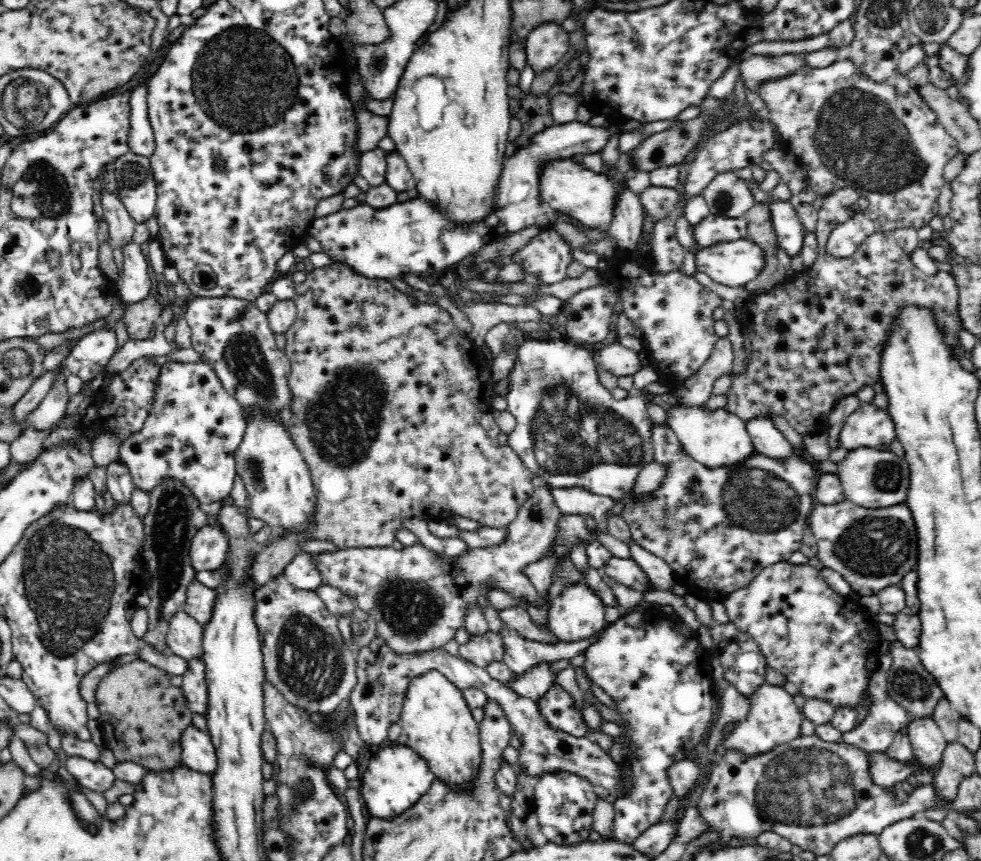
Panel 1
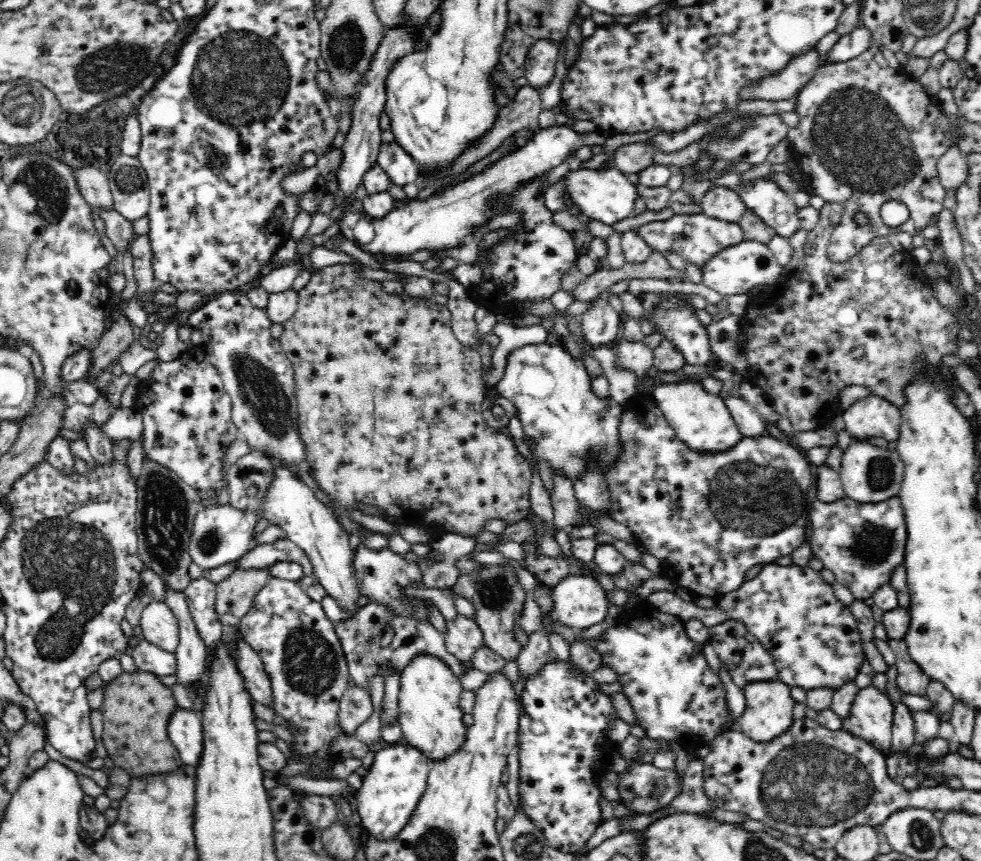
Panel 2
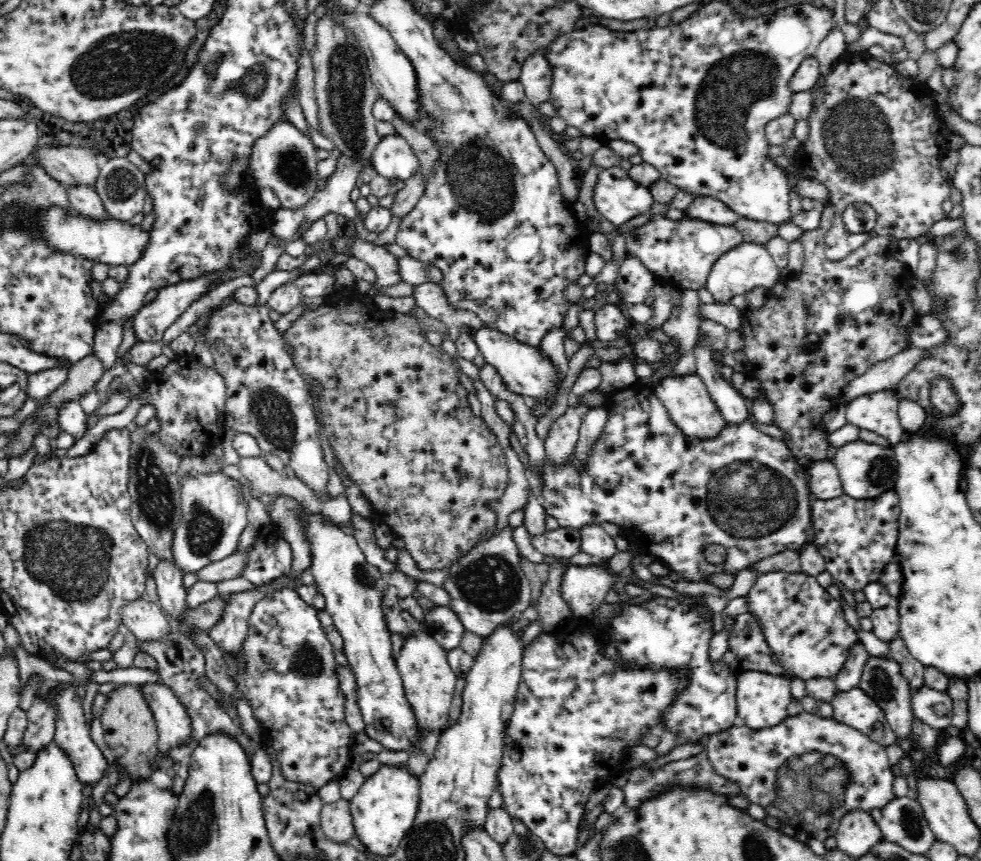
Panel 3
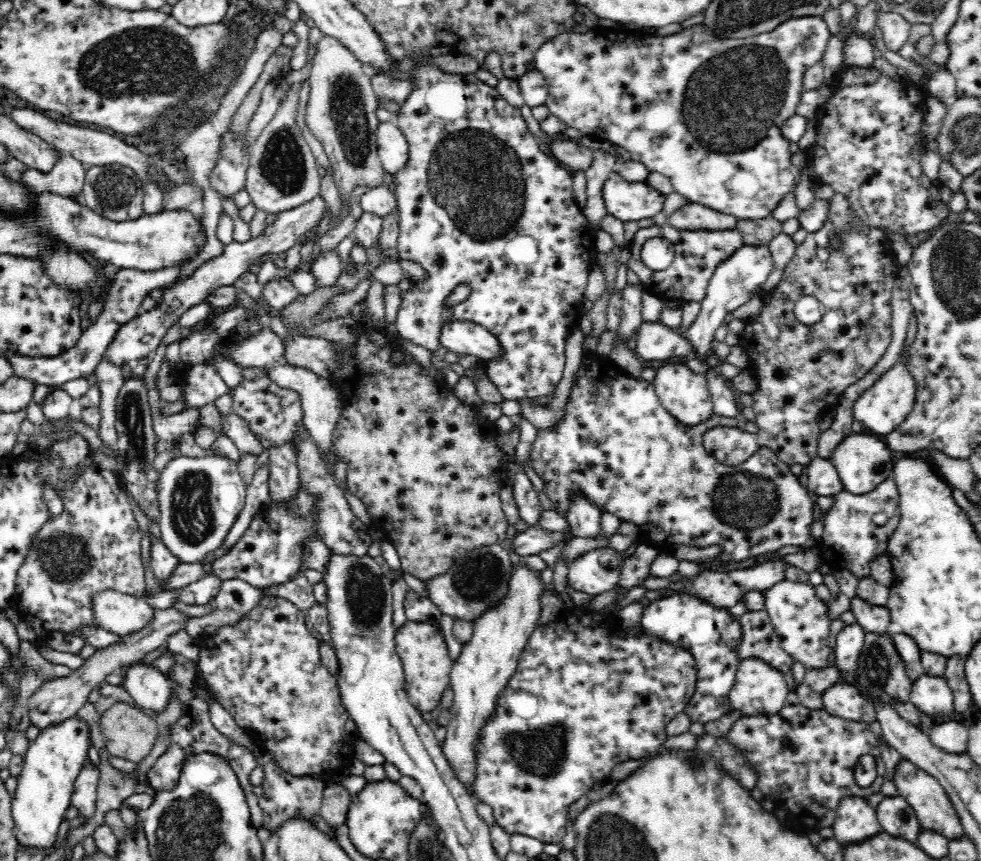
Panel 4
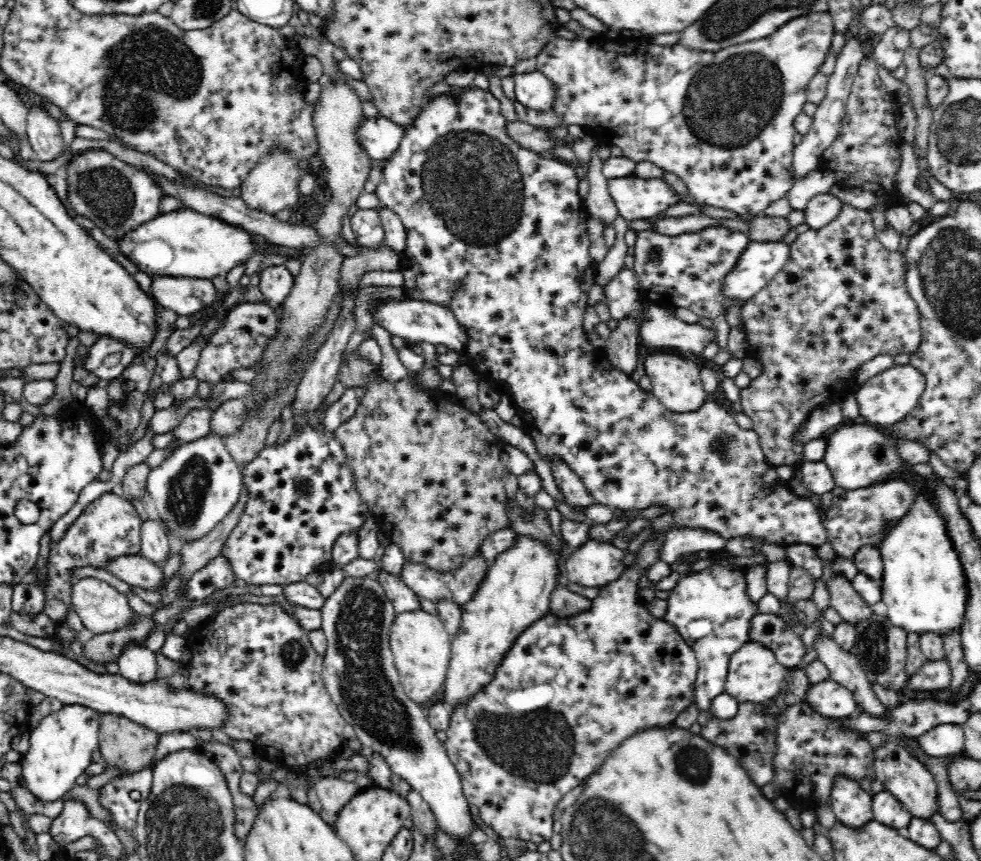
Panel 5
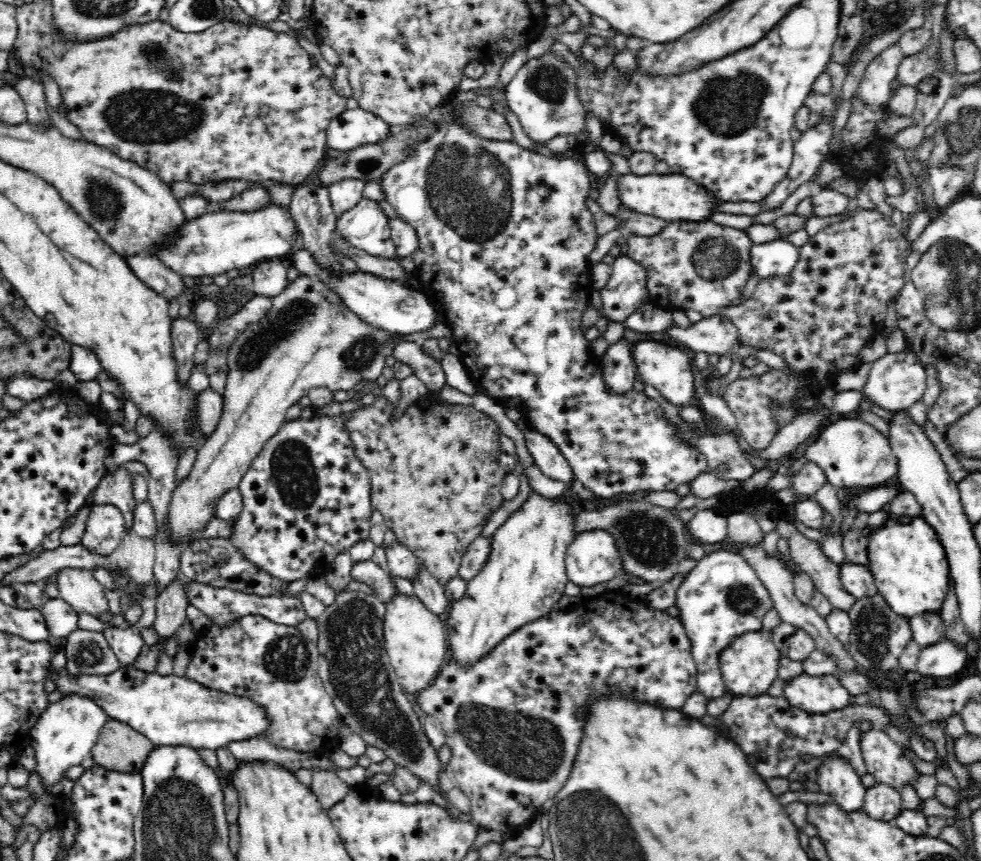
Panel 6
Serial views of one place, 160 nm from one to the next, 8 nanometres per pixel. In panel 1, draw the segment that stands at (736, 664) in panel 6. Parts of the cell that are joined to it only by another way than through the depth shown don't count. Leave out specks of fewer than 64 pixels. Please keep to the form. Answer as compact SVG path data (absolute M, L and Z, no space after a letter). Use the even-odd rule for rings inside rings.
M762 684L750 698L750 710L746 718L737 724L737 727L725 738L723 746L727 750L737 748L746 756L756 756L772 750L778 744L790 742L796 736L800 736L800 724L803 714L799 712L798 706L794 703L794 697L790 696L783 687Z

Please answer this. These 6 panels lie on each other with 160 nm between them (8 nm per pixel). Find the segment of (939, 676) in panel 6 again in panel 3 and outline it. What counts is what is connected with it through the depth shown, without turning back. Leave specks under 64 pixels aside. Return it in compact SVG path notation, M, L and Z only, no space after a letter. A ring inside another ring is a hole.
M922 686L913 691L911 705L915 716L928 726L942 732L951 730L953 702L948 692Z

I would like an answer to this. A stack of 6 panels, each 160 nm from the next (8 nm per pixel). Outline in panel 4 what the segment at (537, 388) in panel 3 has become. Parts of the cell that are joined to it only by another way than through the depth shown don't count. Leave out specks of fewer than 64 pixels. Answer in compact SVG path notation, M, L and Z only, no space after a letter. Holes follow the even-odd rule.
M444 320L438 336L440 348L448 352L470 354L479 360L496 359L500 346L496 337L483 326L470 321Z

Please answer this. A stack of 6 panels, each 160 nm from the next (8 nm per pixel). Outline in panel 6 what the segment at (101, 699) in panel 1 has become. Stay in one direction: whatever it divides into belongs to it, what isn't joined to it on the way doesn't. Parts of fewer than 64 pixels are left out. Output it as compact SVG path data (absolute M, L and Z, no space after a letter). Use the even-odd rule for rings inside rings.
M110 719L100 731L91 756L94 764L123 773L140 773L156 746L128 724Z

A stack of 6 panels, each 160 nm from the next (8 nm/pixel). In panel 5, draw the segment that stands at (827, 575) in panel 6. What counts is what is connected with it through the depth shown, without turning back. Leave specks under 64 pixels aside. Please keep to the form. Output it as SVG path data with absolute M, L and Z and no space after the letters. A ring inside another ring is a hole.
M833 574L826 582L830 595L830 606L842 617L842 621L856 625L870 619L873 614L871 606L856 592L851 582L844 576Z

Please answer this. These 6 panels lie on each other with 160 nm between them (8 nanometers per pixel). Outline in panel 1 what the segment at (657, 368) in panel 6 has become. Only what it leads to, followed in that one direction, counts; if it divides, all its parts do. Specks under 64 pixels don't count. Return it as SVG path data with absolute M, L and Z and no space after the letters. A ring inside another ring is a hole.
M677 401L666 412L666 422L679 438L684 450L698 462L708 468L718 468L726 464L736 464L746 460L754 454L752 439L747 433L744 420L733 412L728 412L725 407L708 409L704 404L700 406L686 406Z

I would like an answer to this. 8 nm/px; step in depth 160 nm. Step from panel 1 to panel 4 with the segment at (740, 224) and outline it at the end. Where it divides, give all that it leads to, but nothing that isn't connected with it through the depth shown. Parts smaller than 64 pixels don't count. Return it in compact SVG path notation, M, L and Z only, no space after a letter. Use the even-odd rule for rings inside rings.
M668 222L653 224L647 228L639 228L628 244L630 250L629 268L638 275L643 292L658 296L662 301L676 302L701 302L705 297L707 286L718 265L721 265L732 256L744 241L737 229L724 229L721 231L709 231L708 229L696 229L695 231L676 231ZM650 238L666 238L674 247L672 264L661 271L653 271L642 262L640 250L642 244Z

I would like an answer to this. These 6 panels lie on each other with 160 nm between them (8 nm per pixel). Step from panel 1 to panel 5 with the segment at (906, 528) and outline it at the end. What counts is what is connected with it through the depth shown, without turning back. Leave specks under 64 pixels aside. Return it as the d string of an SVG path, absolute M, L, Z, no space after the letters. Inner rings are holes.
M900 478L856 490L835 486L831 491L831 506L823 512L823 526L828 531L827 541L836 551L836 556L848 559L852 559L856 550L863 545L880 547L880 541L875 542L875 532L881 528L877 521L883 519L892 522L903 517L914 504L917 495L906 480Z

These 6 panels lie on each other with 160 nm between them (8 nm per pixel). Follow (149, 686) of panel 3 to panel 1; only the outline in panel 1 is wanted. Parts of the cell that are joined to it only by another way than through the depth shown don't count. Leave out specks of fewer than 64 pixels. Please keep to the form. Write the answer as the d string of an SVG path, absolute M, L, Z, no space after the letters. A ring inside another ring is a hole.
M193 724L186 726L180 734L182 762L188 768L204 774L212 774L216 768L216 753L212 739L206 731Z

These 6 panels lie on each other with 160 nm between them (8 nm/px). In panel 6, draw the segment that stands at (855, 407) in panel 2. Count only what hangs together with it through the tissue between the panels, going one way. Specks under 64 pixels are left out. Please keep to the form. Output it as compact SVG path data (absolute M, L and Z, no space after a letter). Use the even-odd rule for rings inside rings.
M906 348L895 354L887 353L871 363L866 384L861 388L863 398L873 400L884 410L907 410L921 400L926 388L926 368L920 359Z

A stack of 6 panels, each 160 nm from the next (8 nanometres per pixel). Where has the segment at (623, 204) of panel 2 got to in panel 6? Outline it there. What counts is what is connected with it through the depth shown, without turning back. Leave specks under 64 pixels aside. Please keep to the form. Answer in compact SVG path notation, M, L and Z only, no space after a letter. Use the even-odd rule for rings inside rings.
M630 173L619 178L619 195L624 206L642 215L660 217L666 222L707 221L718 213L718 206L724 201L716 199L707 188L696 184L691 178L678 173L648 174L638 176Z

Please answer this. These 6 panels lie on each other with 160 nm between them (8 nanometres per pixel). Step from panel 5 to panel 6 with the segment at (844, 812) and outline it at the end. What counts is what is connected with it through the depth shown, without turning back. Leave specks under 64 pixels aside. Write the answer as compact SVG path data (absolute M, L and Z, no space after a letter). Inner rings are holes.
M829 753L815 768L815 772L821 792L830 794L832 802L842 810L852 812L862 809L866 787L848 759Z

